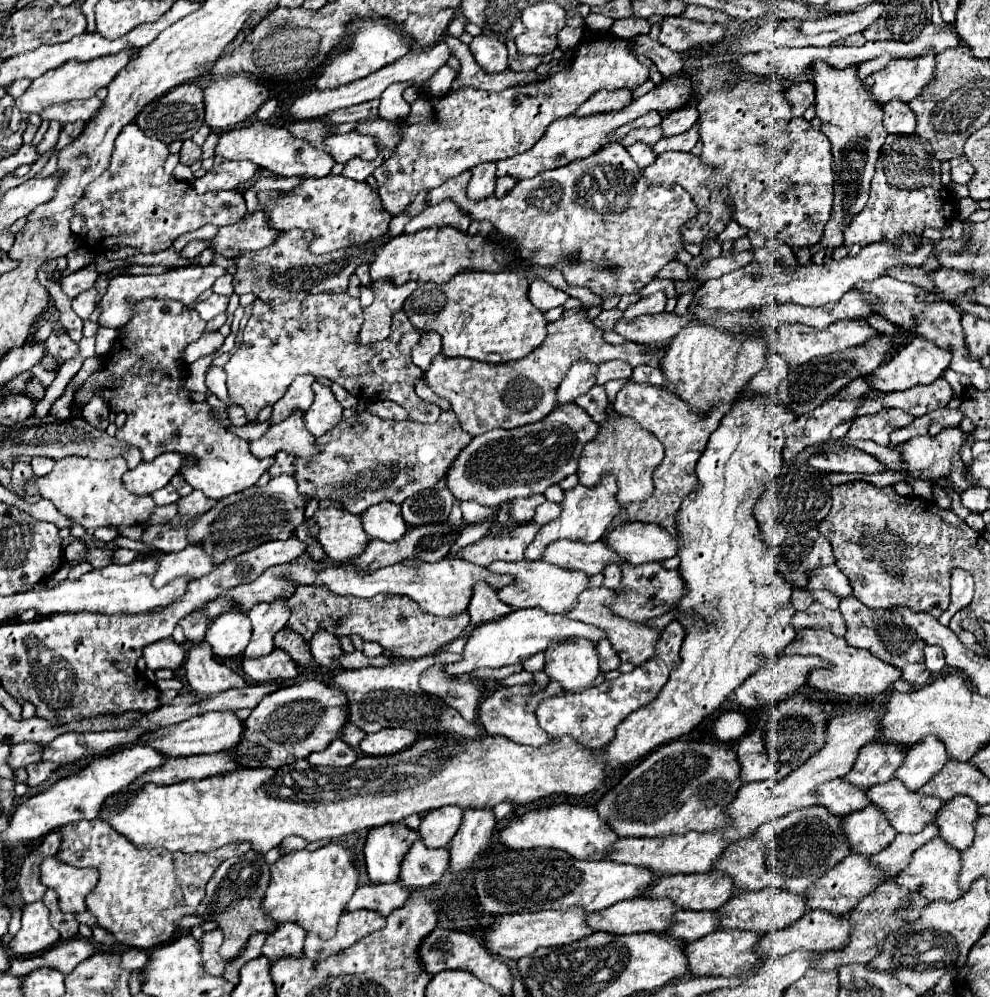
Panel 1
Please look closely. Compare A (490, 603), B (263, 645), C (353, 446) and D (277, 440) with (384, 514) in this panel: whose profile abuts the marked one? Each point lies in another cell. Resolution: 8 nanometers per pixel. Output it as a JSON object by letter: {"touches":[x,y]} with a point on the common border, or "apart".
{"A":"apart","B":"apart","C":{"touches":[380,503]},"D":"apart"}

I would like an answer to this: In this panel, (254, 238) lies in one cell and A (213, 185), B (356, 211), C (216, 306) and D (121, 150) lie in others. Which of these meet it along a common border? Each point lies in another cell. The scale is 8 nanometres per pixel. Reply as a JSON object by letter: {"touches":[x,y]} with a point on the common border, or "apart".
{"A":"apart","B":{"touches":[269,222]},"C":"apart","D":{"touches":[233,223]}}

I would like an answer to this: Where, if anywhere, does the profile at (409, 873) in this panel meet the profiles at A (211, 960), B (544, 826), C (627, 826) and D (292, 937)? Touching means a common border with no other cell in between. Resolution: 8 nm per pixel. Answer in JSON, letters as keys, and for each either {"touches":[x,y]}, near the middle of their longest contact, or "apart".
{"A":"apart","B":"apart","C":"apart","D":"apart"}

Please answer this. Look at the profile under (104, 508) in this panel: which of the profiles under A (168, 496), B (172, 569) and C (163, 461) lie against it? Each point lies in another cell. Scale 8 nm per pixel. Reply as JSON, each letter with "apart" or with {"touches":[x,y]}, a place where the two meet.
{"A":{"touches":[153,500]},"B":"apart","C":{"touches":[128,489]}}

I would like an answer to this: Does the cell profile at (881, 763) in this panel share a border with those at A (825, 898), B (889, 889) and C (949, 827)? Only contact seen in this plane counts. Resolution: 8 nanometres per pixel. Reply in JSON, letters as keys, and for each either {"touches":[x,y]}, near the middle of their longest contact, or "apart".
{"A":"apart","B":"apart","C":"apart"}

